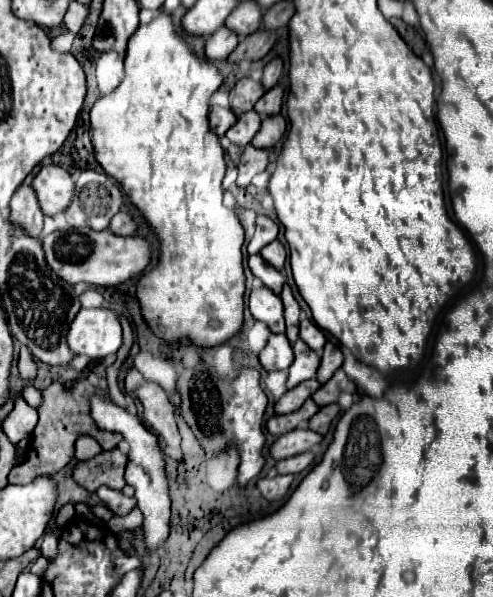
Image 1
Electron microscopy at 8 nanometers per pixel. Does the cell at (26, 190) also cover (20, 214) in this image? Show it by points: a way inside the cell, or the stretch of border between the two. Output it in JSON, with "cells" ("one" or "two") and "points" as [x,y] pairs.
{"cells":"one","points":[[19,209]]}

